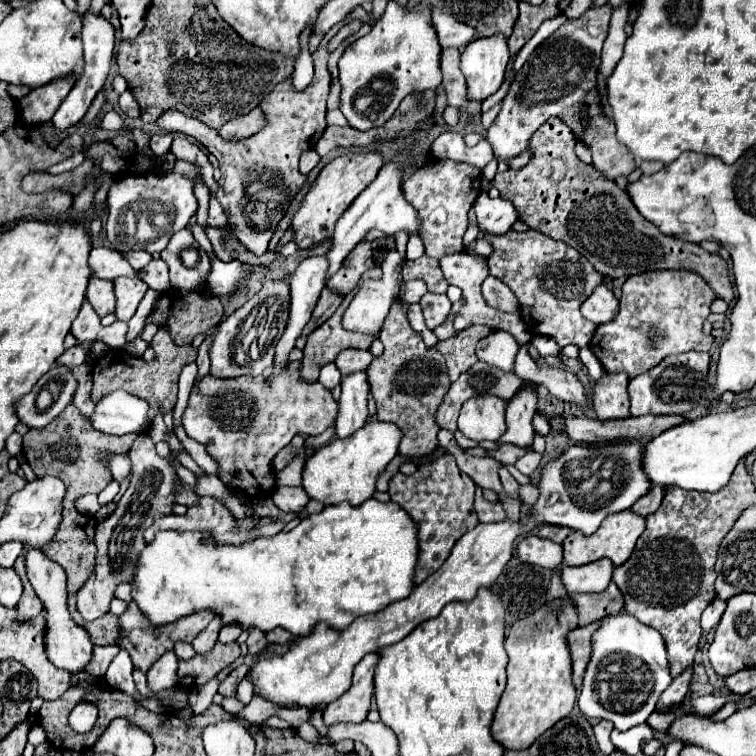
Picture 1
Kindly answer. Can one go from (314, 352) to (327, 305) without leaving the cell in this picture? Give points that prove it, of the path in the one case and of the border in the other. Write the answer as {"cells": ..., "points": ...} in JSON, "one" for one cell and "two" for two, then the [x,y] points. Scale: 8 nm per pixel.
{"cells":"two","points":[[307,337],[316,327],[319,327],[333,316],[346,296]]}

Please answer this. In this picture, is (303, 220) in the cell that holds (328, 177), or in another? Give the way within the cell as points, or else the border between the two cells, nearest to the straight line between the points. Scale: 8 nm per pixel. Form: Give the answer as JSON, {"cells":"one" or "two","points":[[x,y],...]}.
{"cells":"one","points":[[316,198]]}

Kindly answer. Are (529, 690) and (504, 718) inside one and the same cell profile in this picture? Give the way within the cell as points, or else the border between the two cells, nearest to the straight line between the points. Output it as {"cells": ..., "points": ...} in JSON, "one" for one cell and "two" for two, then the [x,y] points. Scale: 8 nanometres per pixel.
{"cells":"one","points":[[518,705]]}

